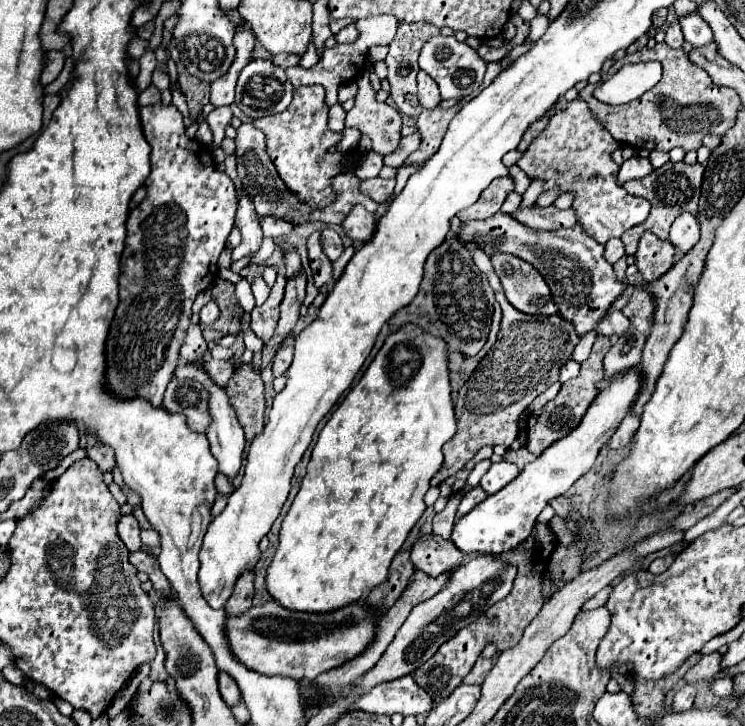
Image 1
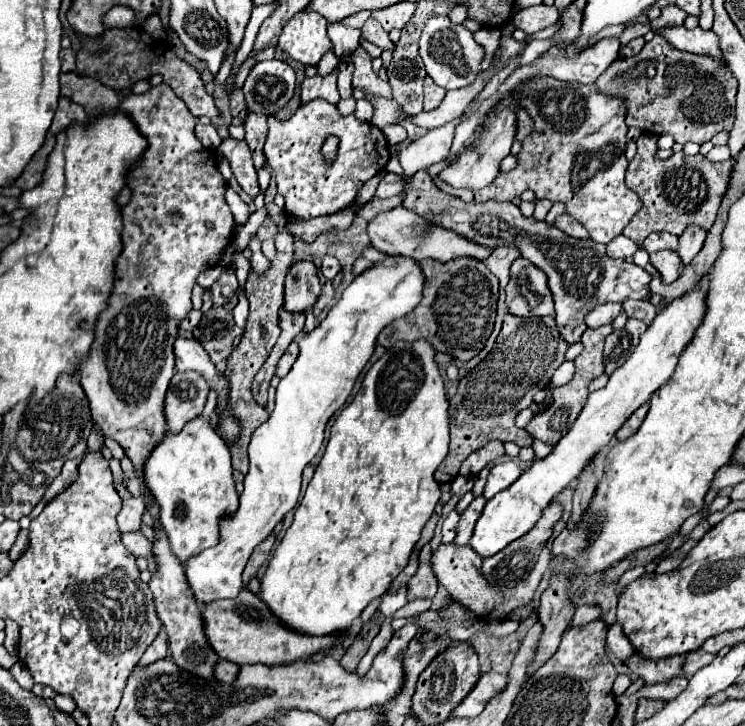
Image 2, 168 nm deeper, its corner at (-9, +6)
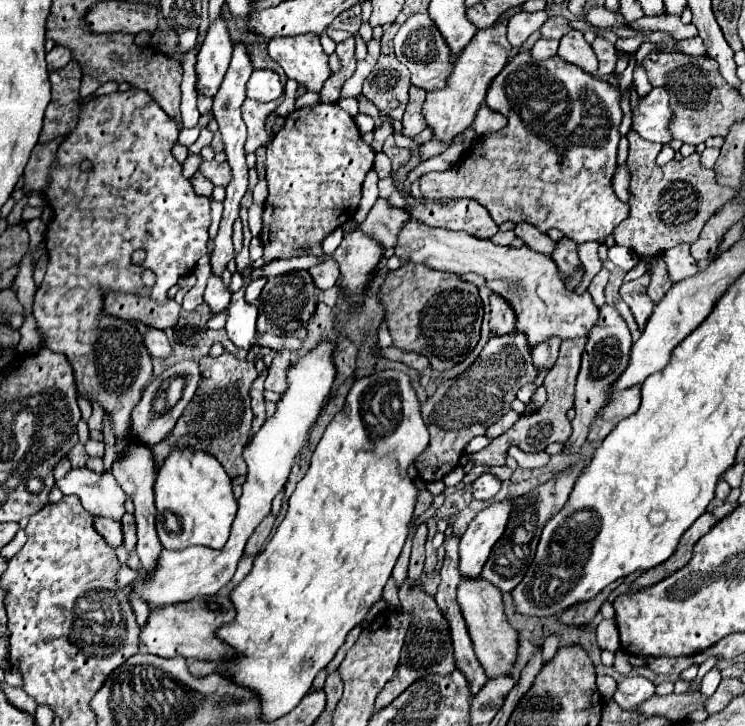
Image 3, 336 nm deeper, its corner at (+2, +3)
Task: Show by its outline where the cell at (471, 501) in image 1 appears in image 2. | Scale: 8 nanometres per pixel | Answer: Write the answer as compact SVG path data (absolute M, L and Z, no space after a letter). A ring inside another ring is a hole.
M484 495L474 497L474 501L468 505L468 509L460 515L460 521L458 521L458 535L456 535L454 543L466 545L466 543L470 541L470 537L472 537L472 529L474 529L474 523L476 523L476 519L480 517L484 505L486 505L486 497L484 497Z

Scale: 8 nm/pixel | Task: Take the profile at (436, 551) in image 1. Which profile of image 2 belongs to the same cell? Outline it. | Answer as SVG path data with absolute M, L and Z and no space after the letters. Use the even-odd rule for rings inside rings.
M440 543L438 549L432 553L432 569L434 569L434 575L438 577L440 585L444 585L454 599L462 601L480 619L484 617L486 621L500 621L512 609L530 603L534 593L536 593L536 589L538 589L538 585L540 585L540 581L542 581L542 575L546 571L548 563L550 563L550 549L544 547L540 557L538 557L536 567L532 569L532 573L524 581L518 581L516 587L494 587L494 585L488 585L484 581L482 571L480 571L482 557L472 547L468 547L468 545L462 547L462 545L454 545L454 543Z

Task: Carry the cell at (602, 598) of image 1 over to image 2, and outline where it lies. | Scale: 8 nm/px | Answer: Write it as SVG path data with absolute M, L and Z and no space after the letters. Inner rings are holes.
M590 603L590 605L580 605L572 617L572 625L584 625L584 623L590 623L594 619L600 617L600 607Z

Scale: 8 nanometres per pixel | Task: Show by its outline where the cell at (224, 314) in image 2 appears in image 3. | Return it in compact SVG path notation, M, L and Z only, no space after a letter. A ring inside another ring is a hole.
M201 304L197 310L187 312L181 310L179 322L173 326L175 332L175 342L185 344L185 346L195 346L201 336L207 332L207 320L211 318L211 310L207 304Z

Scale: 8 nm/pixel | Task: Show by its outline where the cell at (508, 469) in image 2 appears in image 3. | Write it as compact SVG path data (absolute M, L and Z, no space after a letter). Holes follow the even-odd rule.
M481 474L473 482L473 496L477 500L491 500L501 488L501 482L493 474Z

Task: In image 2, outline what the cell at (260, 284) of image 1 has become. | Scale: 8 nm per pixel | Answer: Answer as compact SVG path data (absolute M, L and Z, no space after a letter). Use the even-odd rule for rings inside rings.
M252 239L252 243L248 245L252 249L252 271L254 273L260 273L264 275L268 269L270 269L270 261L264 257L264 253L260 251L260 241L258 239Z

